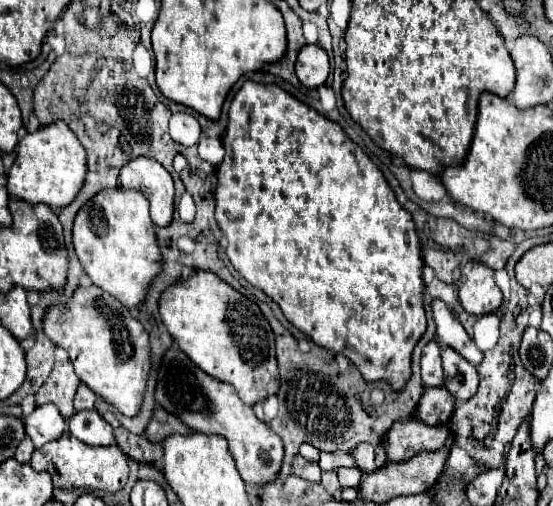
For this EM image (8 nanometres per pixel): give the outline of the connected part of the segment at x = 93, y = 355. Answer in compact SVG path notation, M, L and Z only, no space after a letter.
M78 286L70 302L54 304L42 320L44 334L68 352L76 376L124 416L136 416L150 370L150 344L144 326L116 298L98 286Z

